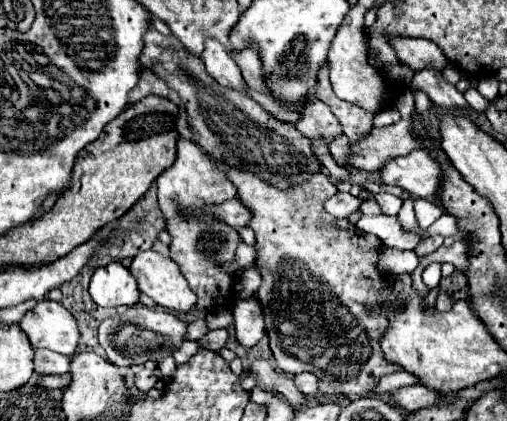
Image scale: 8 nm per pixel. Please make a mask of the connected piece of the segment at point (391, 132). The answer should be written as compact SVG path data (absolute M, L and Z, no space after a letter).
M406 88L397 98L396 108L401 114L400 122L384 126L384 128L374 128L364 140L360 140L360 144L350 144L352 152L346 158L346 164L358 170L366 170L366 172L376 172L388 158L398 158L398 156L406 156L416 148L422 148L422 144L418 140L412 138L410 134L411 113L415 111L415 102L410 88Z

